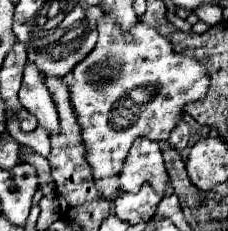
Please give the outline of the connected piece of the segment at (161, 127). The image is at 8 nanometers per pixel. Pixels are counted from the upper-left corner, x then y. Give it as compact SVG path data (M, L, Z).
M105 18L97 26L99 40L93 48L93 52L73 68L73 86L71 86L71 104L79 118L81 130L83 130L83 142L85 142L85 158L89 160L93 168L93 176L97 180L97 190L113 200L119 194L119 182L117 174L121 170L121 164L133 144L135 138L145 136L149 140L167 140L169 132L175 128L177 120L183 114L183 106L195 100L201 100L207 94L209 76L205 68L195 60L187 56L179 56L173 52L171 44L151 26L137 22L133 28L133 42L125 42L123 34L117 32L117 24L111 18Z

